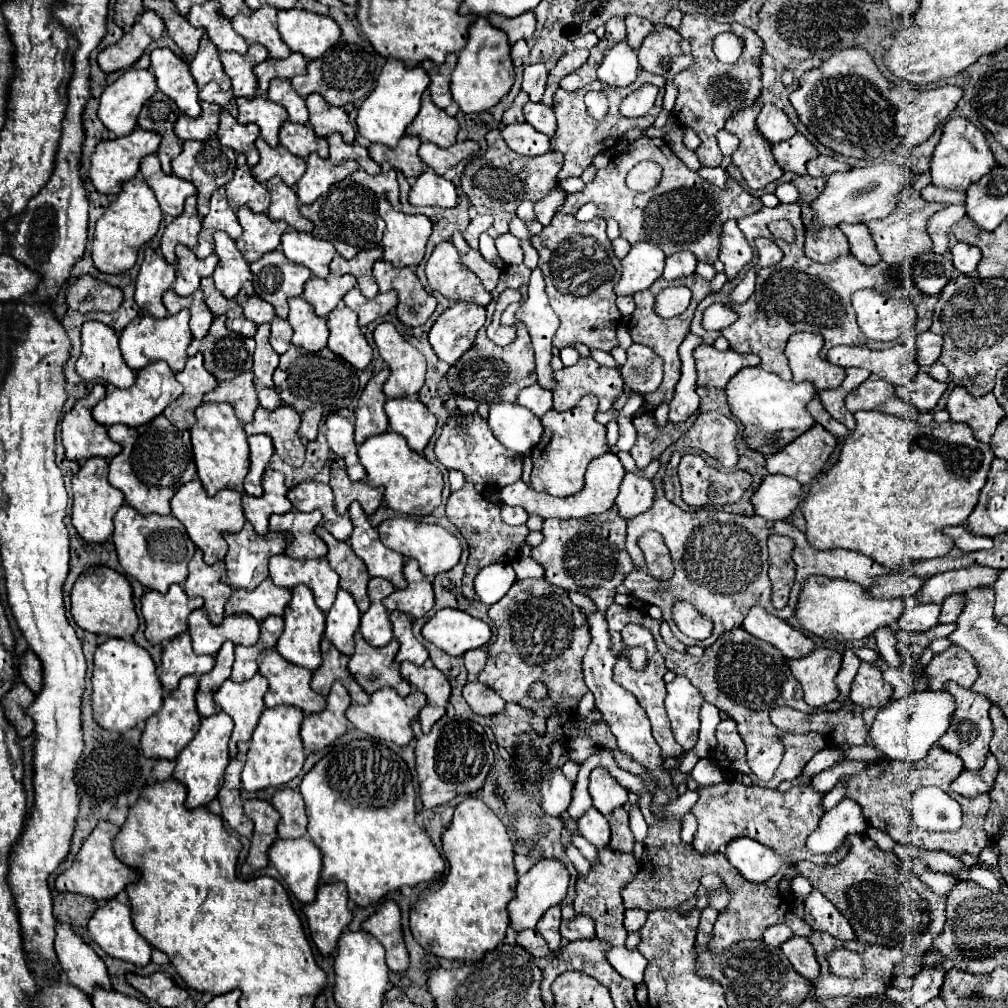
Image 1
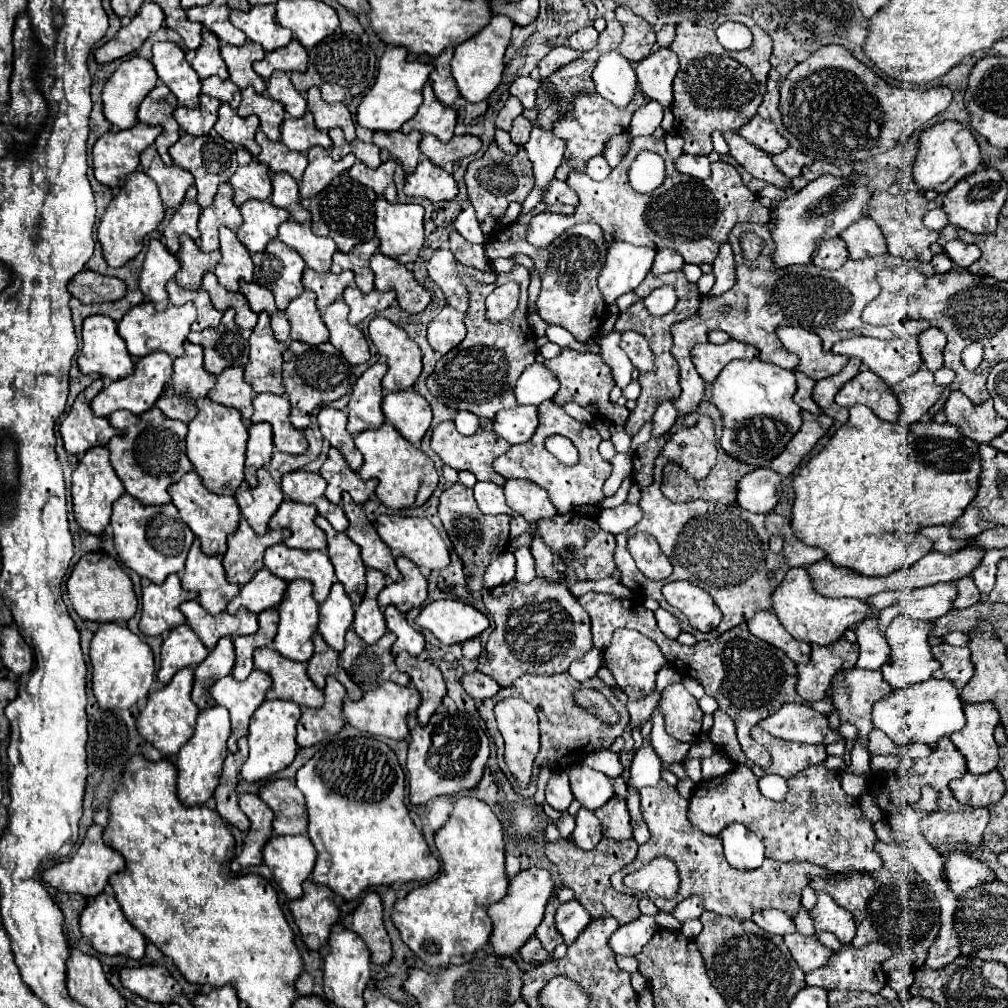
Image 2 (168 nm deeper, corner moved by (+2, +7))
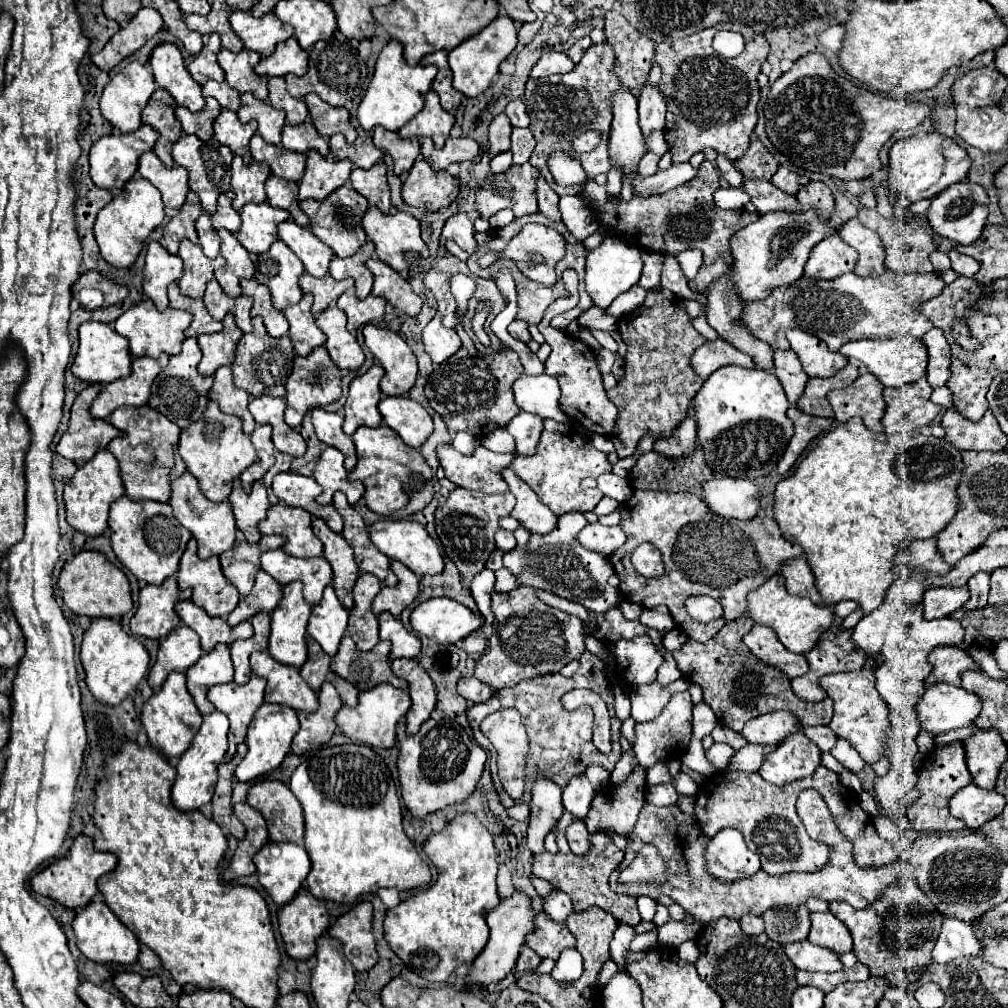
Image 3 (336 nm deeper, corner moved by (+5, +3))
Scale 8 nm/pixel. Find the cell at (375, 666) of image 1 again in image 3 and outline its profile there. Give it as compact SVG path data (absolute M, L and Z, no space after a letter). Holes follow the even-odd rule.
M345 635L337 655L331 659L331 671L347 679L359 691L367 691L381 683L391 683L397 689L407 689L407 681L391 671L389 641L379 641L371 651L357 649L355 641Z

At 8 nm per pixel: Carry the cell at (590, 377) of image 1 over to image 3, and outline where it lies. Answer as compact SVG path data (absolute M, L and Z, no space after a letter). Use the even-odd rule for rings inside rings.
M541 321L537 327L543 333L545 341L551 345L551 355L547 357L547 361L543 365L545 365L545 371L549 375L555 375L559 381L559 387L561 387L559 407L563 409L563 413L571 419L581 421L593 433L609 435L617 423L619 409L615 409L613 401L607 397L601 373L599 373L597 363L595 363L593 349L587 347L581 339L569 337L567 333L553 329L547 321Z

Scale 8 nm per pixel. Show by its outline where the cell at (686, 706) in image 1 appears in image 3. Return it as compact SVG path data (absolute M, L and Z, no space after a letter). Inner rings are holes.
M689 691L675 693L675 695L671 695L669 703L663 707L659 717L635 727L637 737L633 743L633 751L643 769L653 767L657 761L667 761L673 757L677 759L687 751L689 741L691 741L691 709L693 709L693 703L691 703Z

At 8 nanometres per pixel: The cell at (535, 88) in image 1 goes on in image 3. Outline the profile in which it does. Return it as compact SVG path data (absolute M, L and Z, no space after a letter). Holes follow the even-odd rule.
M515 99L505 107L507 117L511 119L513 127L527 127L529 125L529 115L527 115L527 107L523 99Z

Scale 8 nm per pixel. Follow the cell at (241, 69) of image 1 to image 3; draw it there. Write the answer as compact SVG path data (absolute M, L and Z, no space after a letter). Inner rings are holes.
M221 49L219 65L225 71L225 81L237 89L239 93L253 93L257 99L267 99L267 77L261 77L253 71L253 67L259 63L259 53L251 49L243 49L239 53L231 53L227 49Z

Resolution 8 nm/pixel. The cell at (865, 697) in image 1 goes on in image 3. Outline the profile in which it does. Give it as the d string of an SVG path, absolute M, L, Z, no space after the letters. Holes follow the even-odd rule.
M861 669L861 671L847 671L847 673L825 675L825 677L821 677L819 685L823 685L827 695L835 703L835 715L833 715L829 727L841 739L847 739L867 763L875 763L885 751L883 749L885 731L887 731L887 727L891 723L889 723L889 707L879 697L879 693L875 689L875 675L873 675L873 671L871 669Z

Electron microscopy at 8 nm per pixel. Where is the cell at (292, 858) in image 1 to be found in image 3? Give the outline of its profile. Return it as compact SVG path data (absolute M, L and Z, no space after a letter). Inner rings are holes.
M269 841L255 855L259 883L267 889L277 905L285 905L295 897L301 883L311 871L311 861L305 847L297 843Z

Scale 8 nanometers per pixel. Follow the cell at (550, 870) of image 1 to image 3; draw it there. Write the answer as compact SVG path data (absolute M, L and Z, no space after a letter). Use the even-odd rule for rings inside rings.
M513 891L511 897L501 899L501 903L487 913L487 925L491 929L491 937L489 937L485 949L477 955L477 959L473 963L473 969L469 973L467 983L491 985L491 983L497 983L497 981L505 979L505 975L515 967L517 955L521 951L521 945L525 943L527 933L533 933L535 931L533 917L535 917L533 901L523 891Z

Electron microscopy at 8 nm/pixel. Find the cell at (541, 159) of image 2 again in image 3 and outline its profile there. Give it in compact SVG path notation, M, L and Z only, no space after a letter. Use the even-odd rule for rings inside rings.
M543 175L537 177L537 201L539 201L539 211L549 217L551 221L557 221L561 217L557 203L559 203L559 195L551 189L551 185L545 181Z

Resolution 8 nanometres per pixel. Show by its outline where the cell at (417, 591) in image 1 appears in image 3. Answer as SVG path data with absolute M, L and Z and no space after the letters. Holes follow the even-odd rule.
M393 561L391 569L399 577L399 583L395 587L383 587L379 591L379 595L373 599L375 615L389 611L393 617L399 617L401 611L409 607L419 593L419 577L411 569L407 569L399 561Z

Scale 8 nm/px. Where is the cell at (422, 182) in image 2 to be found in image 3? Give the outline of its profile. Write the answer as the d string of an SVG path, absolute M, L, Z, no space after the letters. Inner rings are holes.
M417 159L403 183L403 201L413 207L437 211L459 195L459 181L451 187L451 175L433 171L425 159ZM453 189L453 191L451 191Z

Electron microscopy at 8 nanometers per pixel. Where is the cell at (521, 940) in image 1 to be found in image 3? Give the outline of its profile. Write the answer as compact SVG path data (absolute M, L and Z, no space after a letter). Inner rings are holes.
M523 945L523 949L521 949L521 953L519 953L519 959L517 959L517 971L521 971L521 973L527 973L527 971L533 971L537 965L541 963L541 957L533 951L533 949L529 949L527 945Z

